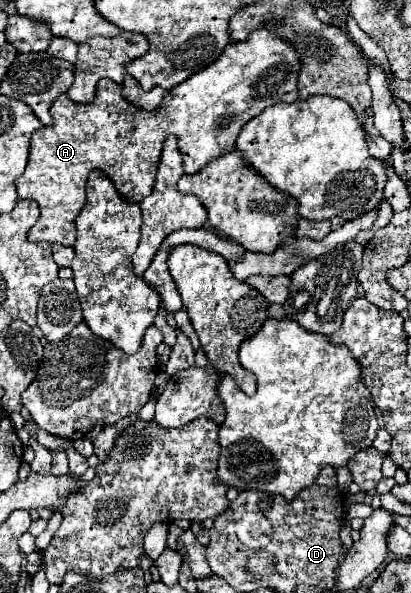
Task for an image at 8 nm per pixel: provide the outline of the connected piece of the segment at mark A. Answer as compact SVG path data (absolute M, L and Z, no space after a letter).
M260 28L250 34L248 42L232 42L224 54L210 64L208 68L192 74L186 82L172 88L162 100L160 110L146 112L140 110L122 96L122 86L108 78L98 82L98 94L90 104L72 102L66 94L58 96L52 104L52 126L44 126L32 134L30 140L30 158L26 172L16 180L16 190L20 198L32 198L40 206L40 218L30 228L28 240L38 242L56 242L64 246L72 246L76 238L74 218L80 214L82 206L86 204L84 188L88 174L92 170L104 172L114 184L118 194L122 194L128 202L142 202L154 188L154 178L162 154L162 146L170 134L178 138L178 150L184 158L184 174L196 174L202 170L212 158L220 158L236 150L236 138L244 124L258 116L264 108L276 102L294 102L298 100L296 78L300 70L298 52L284 40L280 40L274 32L278 28Z

